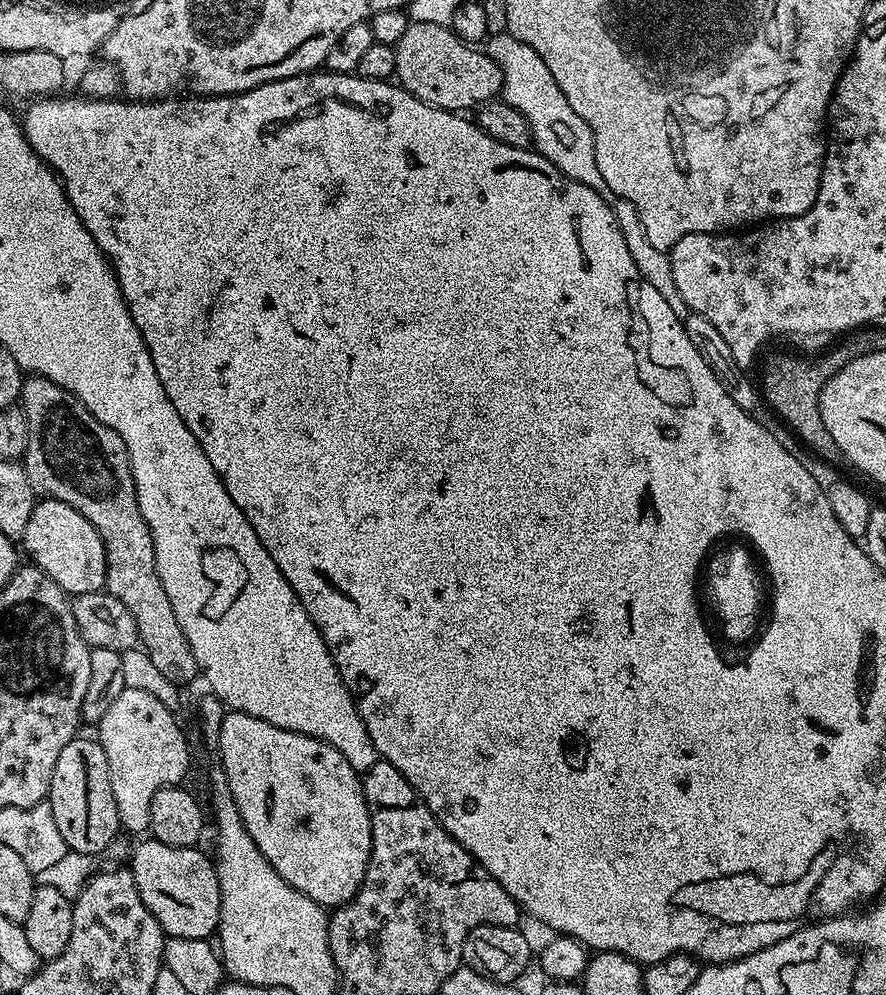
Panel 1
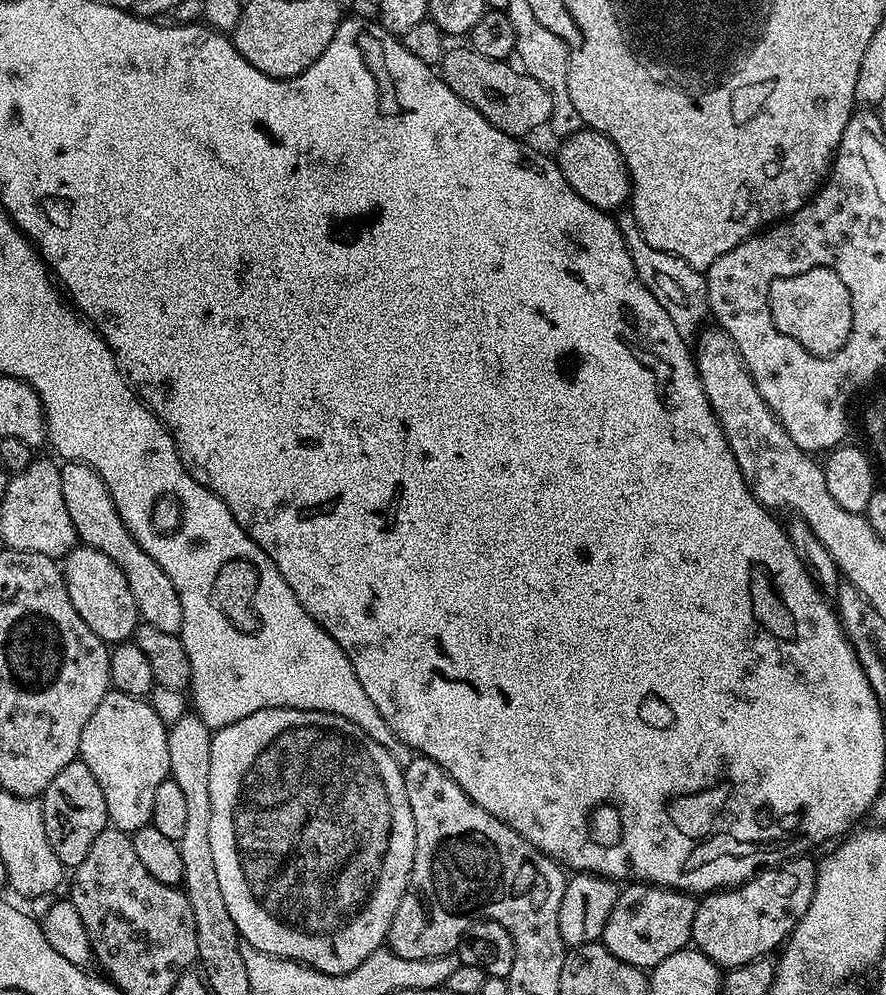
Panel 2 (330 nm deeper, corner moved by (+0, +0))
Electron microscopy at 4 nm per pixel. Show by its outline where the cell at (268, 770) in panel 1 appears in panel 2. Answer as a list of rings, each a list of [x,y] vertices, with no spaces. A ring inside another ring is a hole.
[[[267,708],[258,710],[246,718],[238,718],[238,722],[213,731],[212,745],[210,746],[210,850],[214,853],[214,870],[218,870],[218,890],[222,890],[222,898],[226,901],[226,910],[230,910],[230,918],[234,918],[234,926],[240,932],[243,943],[254,946],[259,952],[305,964],[308,968],[318,970],[322,974],[344,976],[348,972],[353,972],[387,941],[390,922],[398,910],[398,902],[402,902],[402,894],[406,894],[408,889],[408,881],[414,866],[415,845],[416,827],[414,826],[414,814],[410,810],[410,798],[406,798],[404,769],[398,766],[398,762],[394,762],[394,758],[390,758],[390,754],[386,754],[386,750],[382,750],[382,746],[378,746],[378,742],[374,742],[374,738],[370,738],[370,734],[366,734],[358,726],[354,726],[354,722],[329,712],[298,710],[297,708]]]

